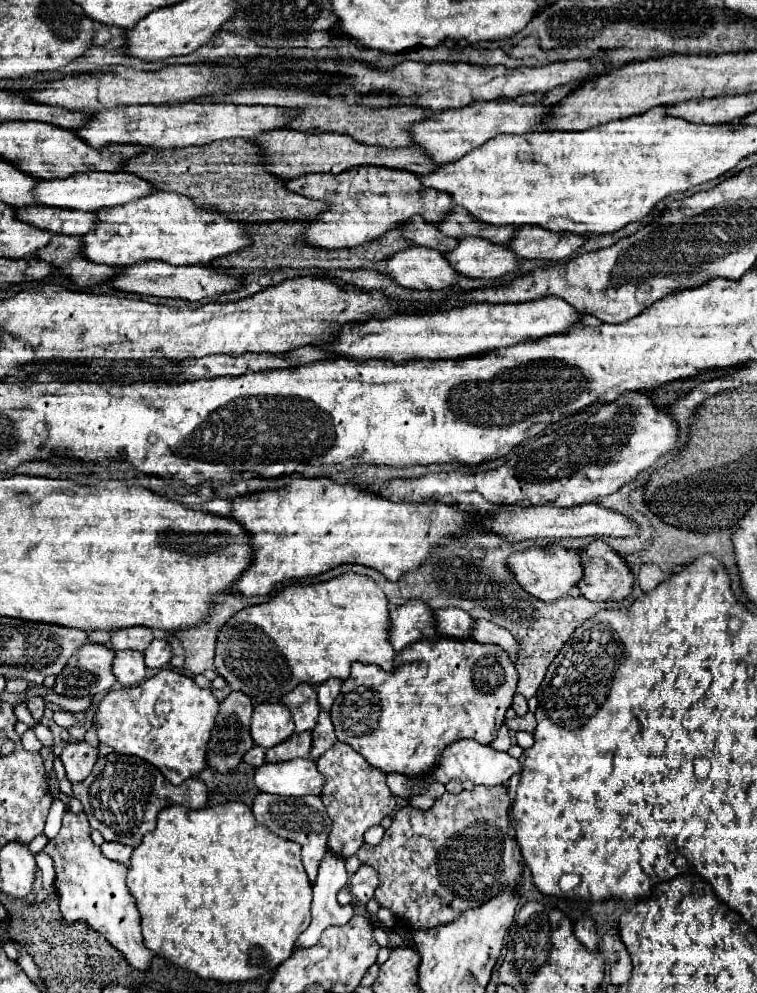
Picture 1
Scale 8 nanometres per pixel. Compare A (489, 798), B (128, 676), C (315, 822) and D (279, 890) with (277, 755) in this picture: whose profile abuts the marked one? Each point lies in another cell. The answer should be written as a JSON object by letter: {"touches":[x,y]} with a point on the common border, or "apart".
{"A":"apart","B":"apart","C":"apart","D":"apart"}

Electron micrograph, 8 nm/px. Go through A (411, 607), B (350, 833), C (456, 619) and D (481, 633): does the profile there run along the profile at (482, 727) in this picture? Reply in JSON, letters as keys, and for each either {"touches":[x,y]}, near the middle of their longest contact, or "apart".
{"A":{"touches":[416,641]},"B":{"touches":[362,756]},"C":{"touches":[454,637]},"D":{"touches":[496,646]}}

